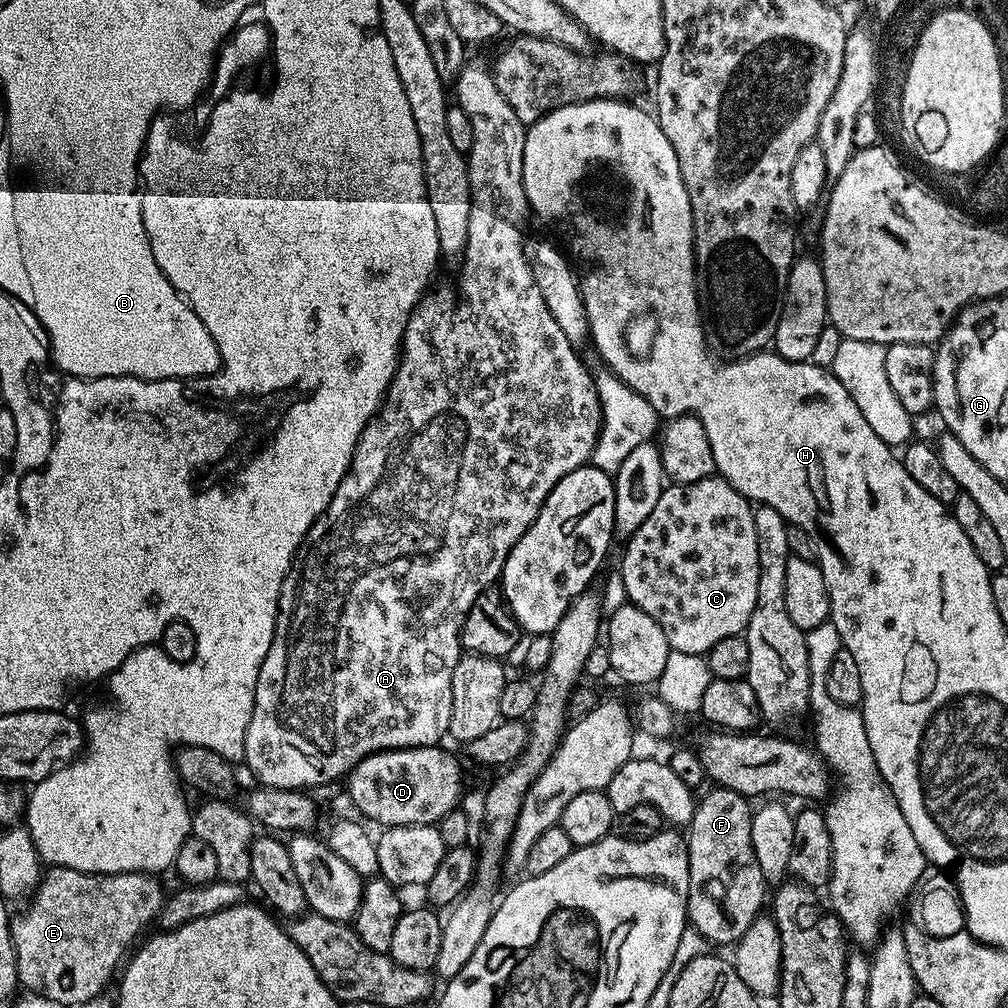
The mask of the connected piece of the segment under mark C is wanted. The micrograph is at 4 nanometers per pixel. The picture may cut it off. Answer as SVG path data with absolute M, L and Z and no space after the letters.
M711 476L690 484L669 483L662 498L658 498L650 518L646 518L646 522L638 526L633 536L628 537L623 548L624 557L620 560L618 578L624 584L627 603L637 604L642 610L646 610L646 614L650 614L650 618L654 618L654 622L658 622L658 626L662 626L662 634L666 634L666 642L673 653L684 658L704 656L714 645L722 642L722 638L741 635L747 629L750 614L754 614L754 606L758 602L758 538L754 535L754 508L749 500L738 490L734 490L734 486L730 486L723 477Z

